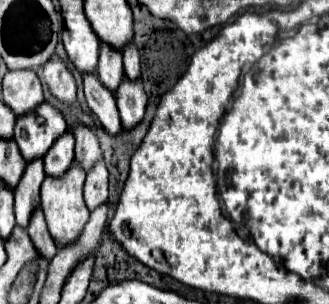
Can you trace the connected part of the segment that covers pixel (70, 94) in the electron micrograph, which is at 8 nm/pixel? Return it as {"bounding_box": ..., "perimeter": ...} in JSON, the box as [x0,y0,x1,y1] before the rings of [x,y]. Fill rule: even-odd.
{"bounding_box":[44,54,76,104],"perimeter":[[[56,54],[48,60],[48,64],[44,64],[44,80],[50,88],[50,92],[66,102],[66,104],[74,104],[76,102],[76,82],[74,76],[70,74],[66,62],[62,58],[58,58]]]}

